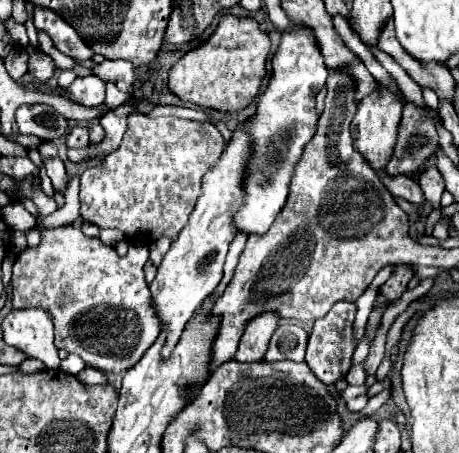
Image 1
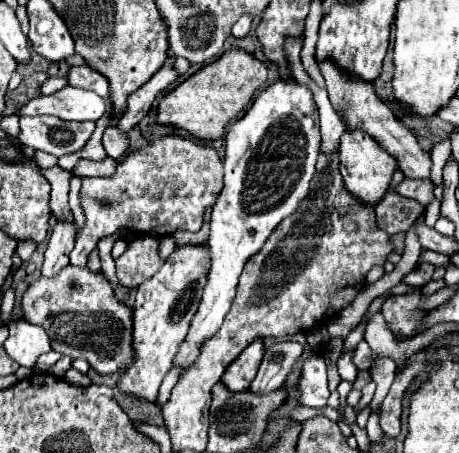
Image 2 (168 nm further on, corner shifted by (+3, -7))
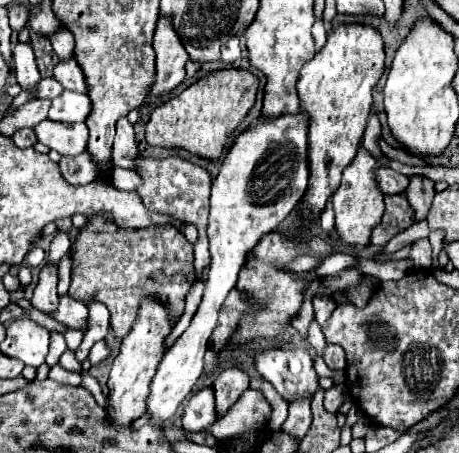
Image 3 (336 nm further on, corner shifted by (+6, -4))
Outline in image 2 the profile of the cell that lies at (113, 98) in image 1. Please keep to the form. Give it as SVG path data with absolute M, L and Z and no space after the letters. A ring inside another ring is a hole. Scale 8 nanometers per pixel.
M22 115L18 139L24 147L40 149L60 157L82 149L92 137L95 127L92 121L64 121L52 115Z

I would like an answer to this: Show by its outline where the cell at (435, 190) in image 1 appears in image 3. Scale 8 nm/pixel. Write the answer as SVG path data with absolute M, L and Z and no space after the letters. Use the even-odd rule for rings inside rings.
M377 166L373 174L375 174L375 182L377 182L377 186L379 186L379 190L383 194L399 194L409 184L407 176L399 174L399 172L395 172L395 170L387 168L387 166Z

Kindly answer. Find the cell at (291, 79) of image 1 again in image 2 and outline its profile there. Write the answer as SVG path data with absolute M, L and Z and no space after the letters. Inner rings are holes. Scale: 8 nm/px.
M278 79L272 85L268 85L252 103L252 107L246 111L244 117L240 117L230 131L226 133L226 155L224 155L224 187L214 203L212 209L212 223L210 223L210 237L208 247L212 253L212 267L208 275L208 285L204 287L204 295L196 313L196 319L192 319L192 327L188 331L188 339L180 345L180 351L174 359L176 365L182 369L190 367L190 363L196 361L200 343L204 339L212 337L224 319L224 315L230 309L230 303L236 293L238 277L242 273L244 263L260 251L264 241L270 237L270 233L278 227L282 219L292 215L296 211L296 205L304 195L308 193L308 183L314 175L314 165L320 149L320 125L318 125L318 109L312 99L312 91L308 85L298 83L296 79Z

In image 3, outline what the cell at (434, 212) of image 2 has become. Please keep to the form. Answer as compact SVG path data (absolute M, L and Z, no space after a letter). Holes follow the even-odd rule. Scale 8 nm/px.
M428 238L417 240L412 244L409 253L415 267L430 269L432 264L432 248Z

